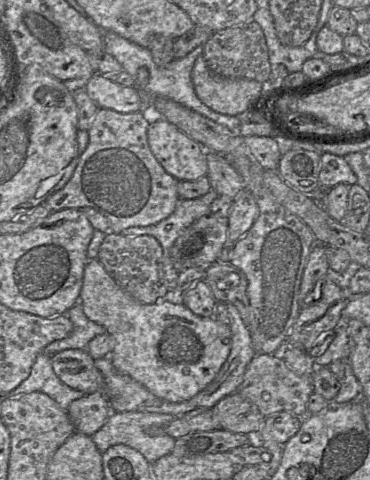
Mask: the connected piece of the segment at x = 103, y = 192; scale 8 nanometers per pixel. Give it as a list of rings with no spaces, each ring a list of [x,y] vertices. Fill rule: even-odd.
[[[99,108],[88,130],[88,145],[80,155],[71,179],[41,205],[48,206],[53,212],[69,208],[93,208],[109,220],[110,231],[115,234],[121,234],[131,227],[154,225],[169,217],[179,201],[178,180],[168,174],[152,154],[147,135],[149,125],[140,112],[120,113]]]

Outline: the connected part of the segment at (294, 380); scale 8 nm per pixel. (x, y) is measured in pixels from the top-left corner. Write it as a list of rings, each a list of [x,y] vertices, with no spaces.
[[[281,352],[273,355],[257,353],[247,366],[244,380],[236,392],[256,405],[265,417],[283,411],[305,417],[314,387],[312,376],[300,376],[293,372],[281,357]]]

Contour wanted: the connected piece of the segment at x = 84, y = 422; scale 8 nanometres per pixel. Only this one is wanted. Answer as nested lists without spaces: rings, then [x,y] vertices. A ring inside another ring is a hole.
[[[103,392],[85,394],[74,400],[66,410],[75,433],[94,435],[111,415],[111,408]]]

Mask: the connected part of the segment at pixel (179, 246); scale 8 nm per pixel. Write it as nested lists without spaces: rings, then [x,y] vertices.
[[[211,213],[196,220],[175,241],[171,248],[171,259],[180,273],[188,268],[207,268],[219,260],[228,235],[228,218],[215,217]]]

